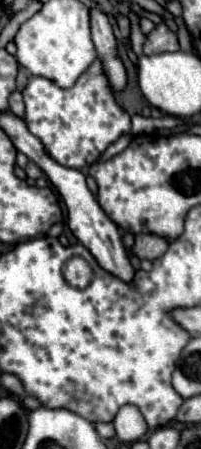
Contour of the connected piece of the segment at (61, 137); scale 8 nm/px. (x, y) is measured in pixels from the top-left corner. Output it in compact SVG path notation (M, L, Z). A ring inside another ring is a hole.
M95 59L69 89L61 89L45 77L29 77L23 99L25 123L29 131L39 137L45 145L45 151L65 167L89 167L111 143L123 135L131 135L131 119L127 111L117 105L101 59Z

